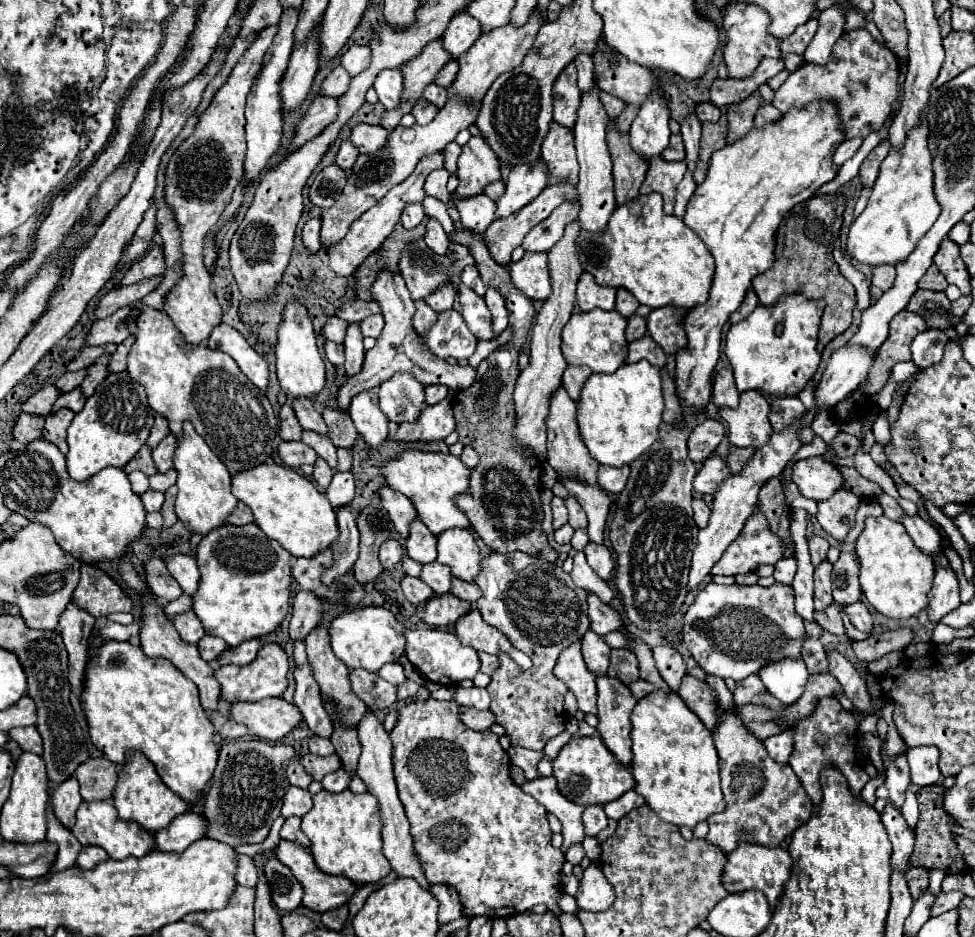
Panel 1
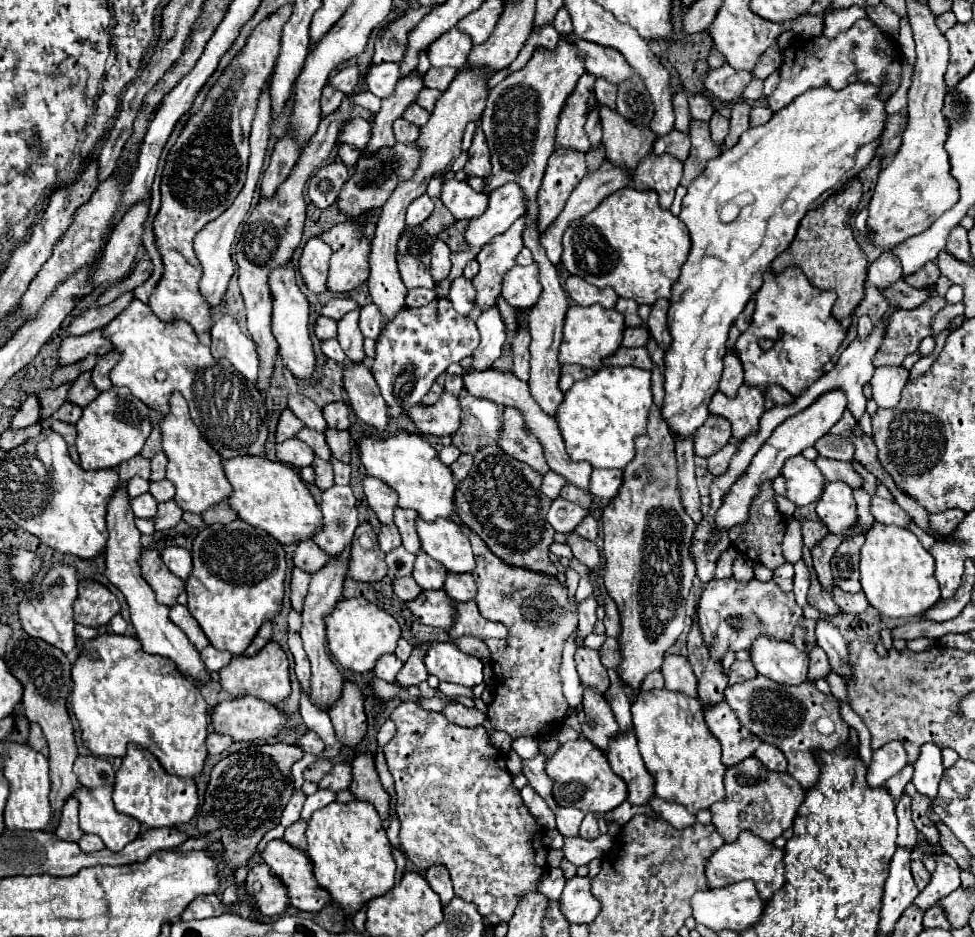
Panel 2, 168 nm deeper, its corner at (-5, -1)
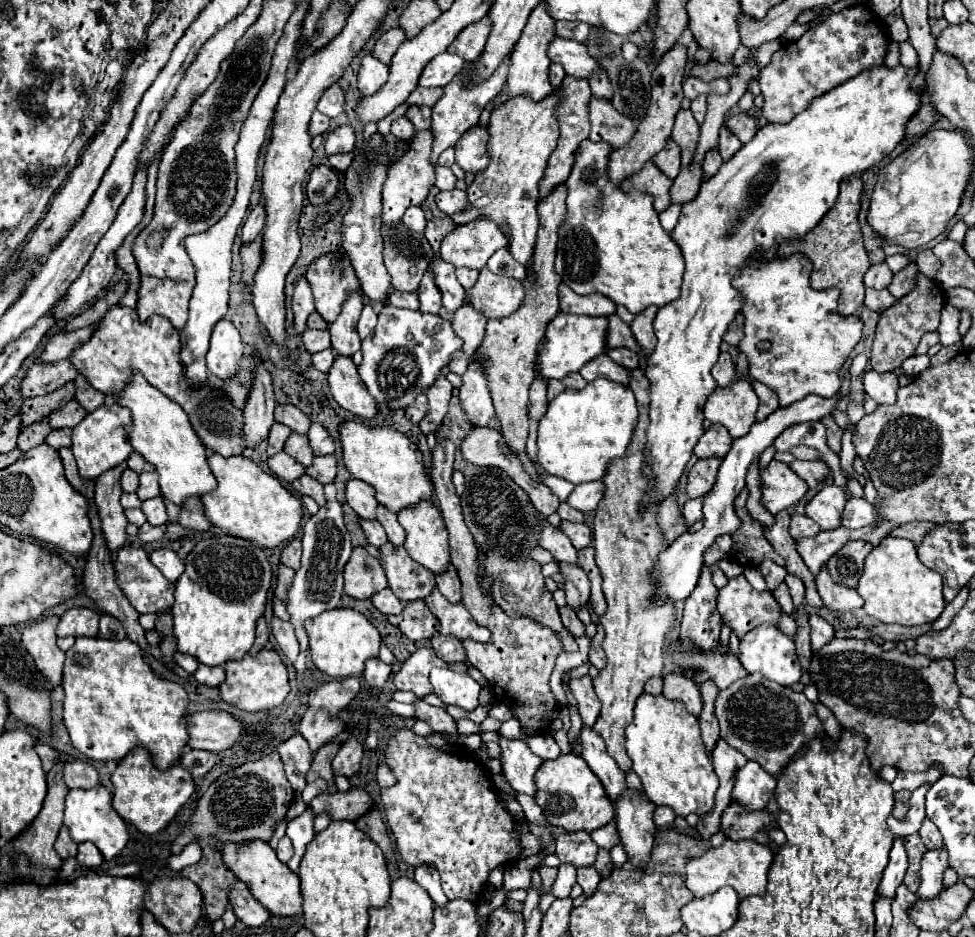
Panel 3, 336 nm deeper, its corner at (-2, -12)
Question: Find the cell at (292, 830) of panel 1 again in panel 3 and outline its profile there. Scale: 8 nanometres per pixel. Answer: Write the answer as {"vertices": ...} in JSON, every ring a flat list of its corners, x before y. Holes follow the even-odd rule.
{"vertices":[[283,836,283,838,279,840,279,848,277,848,277,858,279,858,281,862,289,862,289,860,291,860,291,856,293,856,293,844,291,844,289,836]]}

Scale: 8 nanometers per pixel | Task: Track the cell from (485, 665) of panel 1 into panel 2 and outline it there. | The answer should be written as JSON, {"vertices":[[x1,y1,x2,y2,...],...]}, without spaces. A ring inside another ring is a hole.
{"vertices":[[458,637,458,639,450,639,450,643,454,643,460,651,464,651,468,655,474,655,474,657,490,657,488,647,480,639,474,639,474,637]]}

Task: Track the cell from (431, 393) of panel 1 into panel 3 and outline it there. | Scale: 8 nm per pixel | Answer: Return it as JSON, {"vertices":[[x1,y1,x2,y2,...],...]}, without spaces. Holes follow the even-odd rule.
{"vertices":[[423,394,423,396,419,396,419,400,415,400,415,404,411,404,411,408,407,408,405,410,405,414,407,414,407,418,411,420,411,422,419,422,419,420,423,420,423,416,427,416,427,412,429,412,429,406,427,406,427,396]]}

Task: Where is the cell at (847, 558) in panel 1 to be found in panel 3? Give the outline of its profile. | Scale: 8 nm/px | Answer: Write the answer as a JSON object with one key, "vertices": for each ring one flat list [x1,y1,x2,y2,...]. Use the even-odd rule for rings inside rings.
{"vertices":[[851,540,847,542,835,556,831,556,831,560,827,562,827,570,831,574,831,578,837,584,855,588,855,584,859,582,861,570,863,570,863,560,865,556,871,552,871,544,861,542,861,540]]}

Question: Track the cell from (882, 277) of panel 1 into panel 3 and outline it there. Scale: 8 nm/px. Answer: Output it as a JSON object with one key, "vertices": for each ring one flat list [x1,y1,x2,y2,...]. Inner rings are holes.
{"vertices":[[885,262,871,266,867,270,867,274,865,274,865,286,867,288,875,288,875,290,887,288,891,284,891,280,893,280,893,272,887,268]]}

